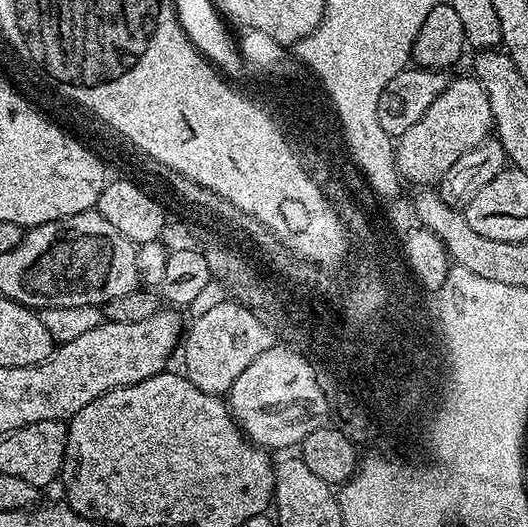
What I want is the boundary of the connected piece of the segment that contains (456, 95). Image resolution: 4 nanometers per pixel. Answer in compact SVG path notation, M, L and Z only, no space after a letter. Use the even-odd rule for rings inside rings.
M467 77L460 78L457 82L456 79L449 81L448 87L442 92L442 96L438 96L438 100L434 100L434 104L430 104L430 108L426 108L426 114L422 116L422 120L418 120L418 124L414 124L414 128L406 128L406 132L395 139L396 169L399 170L401 179L405 183L439 183L443 174L450 172L450 168L454 168L454 164L458 164L458 160L462 160L462 156L466 156L466 152L470 152L470 148L474 148L493 133L494 127L488 93L484 91L482 84L476 81L475 77Z

